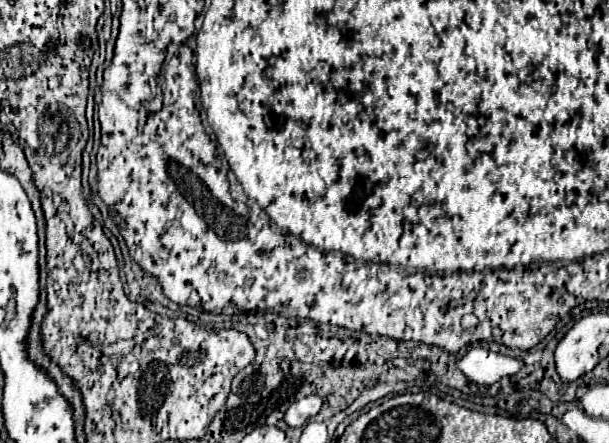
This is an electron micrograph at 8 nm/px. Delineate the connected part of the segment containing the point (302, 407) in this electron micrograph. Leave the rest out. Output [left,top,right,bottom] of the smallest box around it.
[285,396,323,426]

